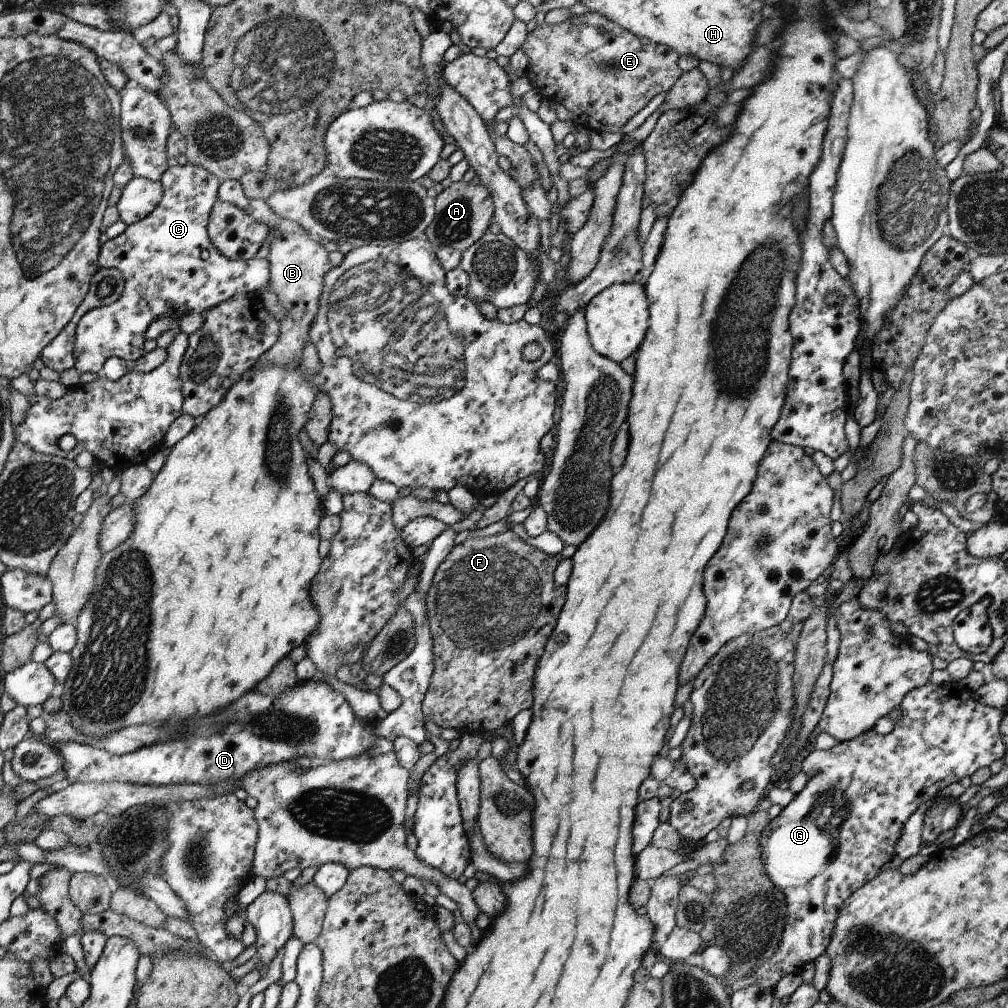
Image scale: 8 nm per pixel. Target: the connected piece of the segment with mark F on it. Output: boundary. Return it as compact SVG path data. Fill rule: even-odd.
M510 529L504 532L504 534L496 534L484 538L467 538L454 546L446 555L446 558L435 570L435 575L426 597L427 617L433 638L432 652L435 664L428 690L424 700L421 702L423 714L426 718L430 718L441 729L454 728L462 735L468 733L482 736L485 732L495 731L498 728L502 728L502 726L508 726L520 712L531 708L533 703L533 676L536 665L544 652L554 626L556 626L558 614L560 614L560 610L562 610L562 606L566 602L566 586L558 586L556 588L556 584L554 584L554 570L556 570L556 566L558 566L558 558L548 556L540 549L534 548L534 546L528 544L528 542L524 541Z

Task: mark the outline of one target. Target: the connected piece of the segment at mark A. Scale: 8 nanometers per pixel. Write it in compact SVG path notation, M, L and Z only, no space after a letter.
M452 183L435 197L435 215L422 237L430 240L437 248L449 246L464 252L488 231L493 220L494 205L489 190L482 184Z

